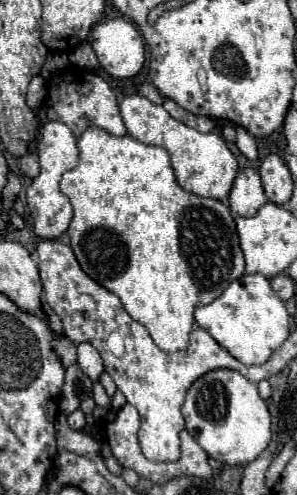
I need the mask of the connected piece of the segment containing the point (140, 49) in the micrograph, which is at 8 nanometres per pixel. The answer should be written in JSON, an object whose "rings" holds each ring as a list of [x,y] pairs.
{"rings":[[[124,16],[101,21],[91,31],[100,66],[115,79],[135,77],[145,63],[145,45],[137,27]]]}

